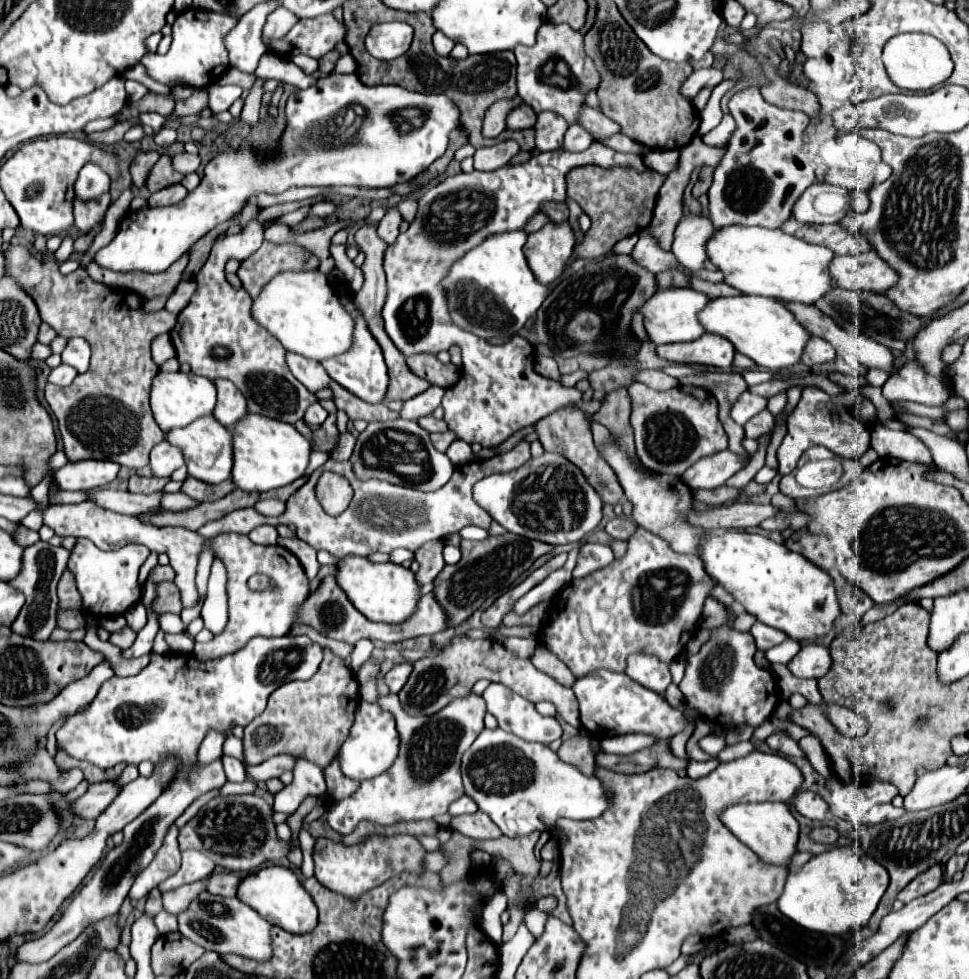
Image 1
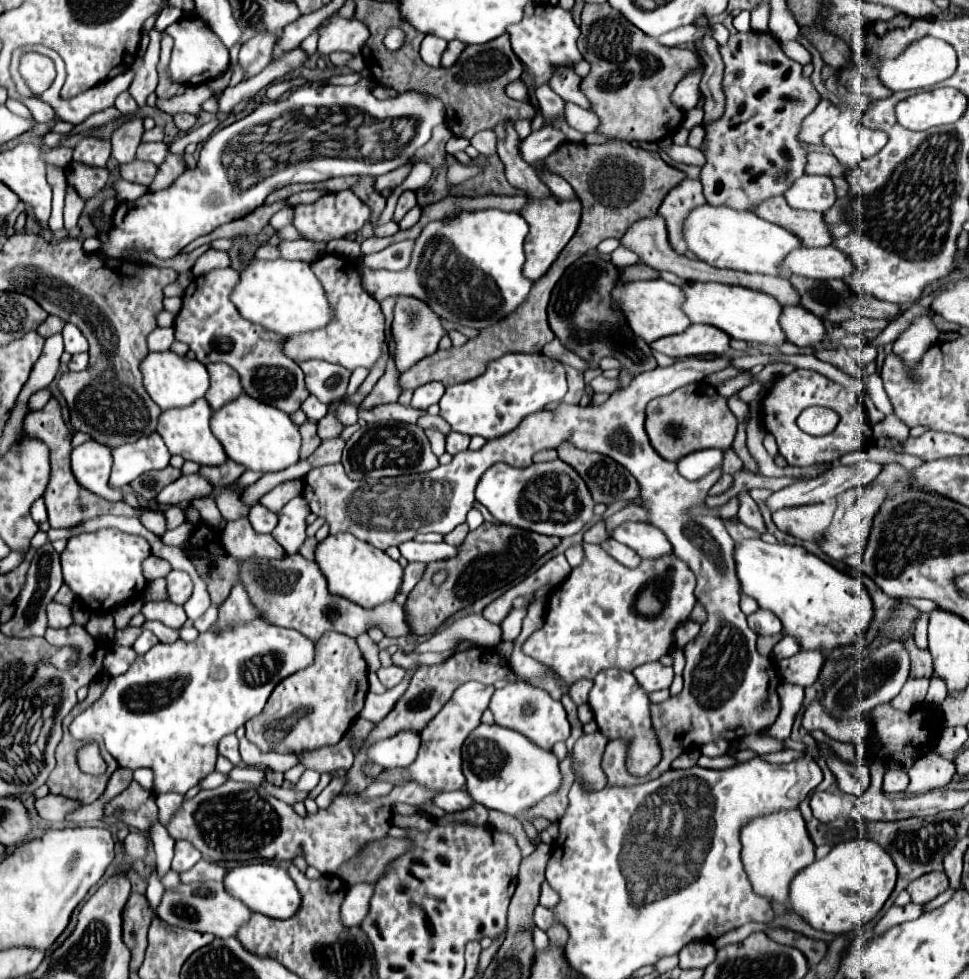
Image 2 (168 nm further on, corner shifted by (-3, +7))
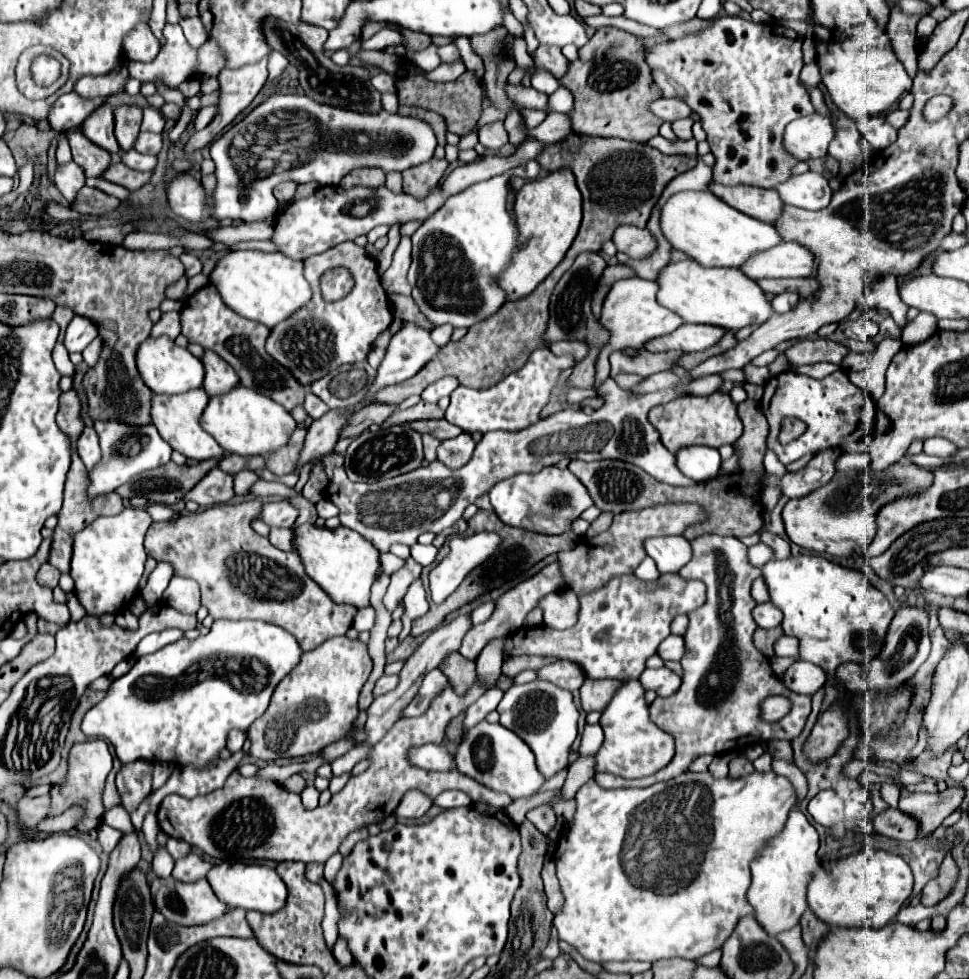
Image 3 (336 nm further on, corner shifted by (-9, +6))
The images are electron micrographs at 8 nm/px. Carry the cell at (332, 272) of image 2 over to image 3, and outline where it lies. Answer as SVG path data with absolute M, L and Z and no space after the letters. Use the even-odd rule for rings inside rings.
M352 241L340 243L320 255L304 259L304 277L312 285L312 301L298 313L294 313L288 321L282 321L270 331L266 351L280 365L290 369L300 383L310 385L312 381L324 377L326 373L344 363L366 361L372 345L376 343L376 337L380 337L380 333L384 333L384 329L392 325L394 317L390 299L380 283L376 261L368 257L364 247L358 247ZM336 267L346 267L350 271L354 287L340 301L324 301L320 293L320 277L322 273Z

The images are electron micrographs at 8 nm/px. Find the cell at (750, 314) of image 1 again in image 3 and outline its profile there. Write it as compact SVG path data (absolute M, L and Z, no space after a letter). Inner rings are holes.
M692 259L668 265L658 279L660 305L678 313L684 323L708 323L726 331L740 331L748 325L764 325L774 315L772 303L766 299L758 283L740 269L704 267Z

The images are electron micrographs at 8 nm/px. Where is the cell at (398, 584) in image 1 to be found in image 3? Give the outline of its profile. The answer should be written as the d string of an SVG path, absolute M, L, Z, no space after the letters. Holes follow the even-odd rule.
M302 525L296 529L296 551L300 553L308 575L332 597L336 603L350 603L354 607L370 605L370 589L372 583L382 575L380 551L360 533L348 527L316 527Z

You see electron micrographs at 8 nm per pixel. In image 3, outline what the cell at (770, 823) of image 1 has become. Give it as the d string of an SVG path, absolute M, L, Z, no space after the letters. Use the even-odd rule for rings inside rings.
M798 809L790 811L790 819L780 835L772 837L764 849L760 849L758 857L752 861L752 885L748 889L748 901L756 911L756 919L770 935L780 931L792 929L804 911L808 909L806 903L806 885L812 873L818 869L818 831L810 825L810 821Z

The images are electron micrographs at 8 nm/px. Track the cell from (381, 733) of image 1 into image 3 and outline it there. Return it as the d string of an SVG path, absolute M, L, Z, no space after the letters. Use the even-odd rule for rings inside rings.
M434 743L408 749L408 763L420 769L428 769L428 771L454 769L454 757L450 757L450 753L444 751L444 747L434 745Z

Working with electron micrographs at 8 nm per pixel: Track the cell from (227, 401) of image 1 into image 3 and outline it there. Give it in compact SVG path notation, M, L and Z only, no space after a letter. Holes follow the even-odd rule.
M206 351L202 357L204 369L206 369L206 377L204 377L204 391L210 397L218 397L228 393L230 389L236 389L240 379L236 377L236 371L216 353Z

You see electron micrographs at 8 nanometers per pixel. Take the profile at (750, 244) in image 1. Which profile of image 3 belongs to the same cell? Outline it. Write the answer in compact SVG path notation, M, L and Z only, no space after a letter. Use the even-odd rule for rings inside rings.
M684 191L676 193L662 207L662 231L666 239L678 249L690 255L694 261L706 267L736 267L740 269L744 261L754 257L764 249L772 249L784 239L774 225L762 223L750 215L736 211L726 205L710 191Z

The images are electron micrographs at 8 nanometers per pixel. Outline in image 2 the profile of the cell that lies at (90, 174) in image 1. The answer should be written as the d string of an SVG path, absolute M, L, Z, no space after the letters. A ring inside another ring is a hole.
M88 136L74 146L74 160L78 162L104 168L108 158L110 158L110 140Z

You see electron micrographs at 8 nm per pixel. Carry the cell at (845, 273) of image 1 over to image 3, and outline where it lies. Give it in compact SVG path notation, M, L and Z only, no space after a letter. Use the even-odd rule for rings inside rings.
M788 241L758 253L756 257L742 265L742 271L754 281L764 277L788 279L788 277L812 277L816 273L816 265L818 265L816 255L808 247Z

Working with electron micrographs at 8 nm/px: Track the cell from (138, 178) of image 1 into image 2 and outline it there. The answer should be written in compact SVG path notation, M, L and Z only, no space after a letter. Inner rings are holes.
M130 118L126 122L122 122L114 132L112 132L112 156L124 164L124 162L132 162L134 160L134 152L140 144L142 138L142 120L140 118Z

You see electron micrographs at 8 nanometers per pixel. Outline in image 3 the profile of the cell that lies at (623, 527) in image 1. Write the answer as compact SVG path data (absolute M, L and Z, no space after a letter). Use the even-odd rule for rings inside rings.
M648 537L644 549L656 561L660 573L678 573L692 557L690 543L684 537Z

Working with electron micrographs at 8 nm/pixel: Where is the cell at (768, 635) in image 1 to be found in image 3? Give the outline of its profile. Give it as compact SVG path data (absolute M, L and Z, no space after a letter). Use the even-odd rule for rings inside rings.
M762 603L754 607L754 621L758 627L762 629L772 629L778 627L782 623L782 613L778 607L774 607L772 603Z

